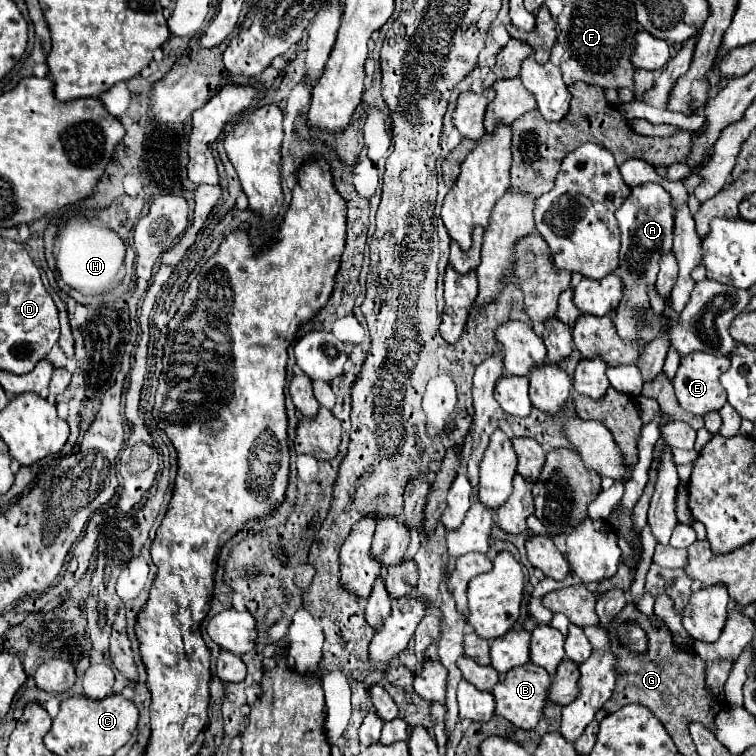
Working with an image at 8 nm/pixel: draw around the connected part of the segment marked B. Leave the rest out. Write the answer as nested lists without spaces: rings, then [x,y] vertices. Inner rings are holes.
[[[531,661],[507,671],[507,675],[493,689],[495,715],[511,721],[517,729],[533,729],[543,719],[543,705],[547,703],[549,685],[551,685],[549,673]]]

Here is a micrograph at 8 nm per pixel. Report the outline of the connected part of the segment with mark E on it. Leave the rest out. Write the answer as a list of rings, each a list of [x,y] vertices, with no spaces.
[[[702,351],[690,353],[681,361],[679,371],[673,379],[673,387],[675,387],[675,395],[679,405],[693,413],[693,415],[707,415],[709,411],[719,411],[725,403],[727,403],[727,393],[723,391],[719,377],[723,371],[727,371],[731,363],[729,356],[715,356]]]

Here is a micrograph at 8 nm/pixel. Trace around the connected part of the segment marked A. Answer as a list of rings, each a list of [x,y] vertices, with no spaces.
[[[643,183],[631,189],[627,201],[615,213],[621,227],[621,255],[617,275],[623,279],[625,297],[629,297],[629,307],[645,309],[649,307],[647,285],[653,285],[659,271],[659,257],[673,247],[673,207],[671,197],[659,183]]]

